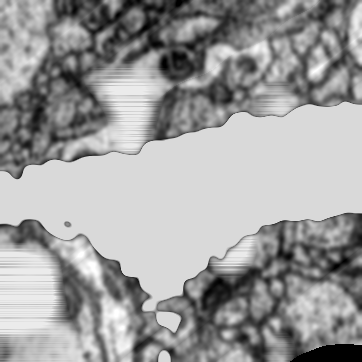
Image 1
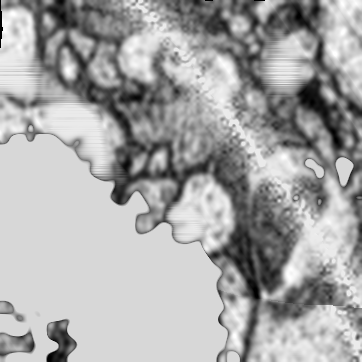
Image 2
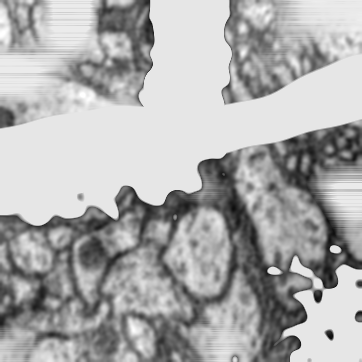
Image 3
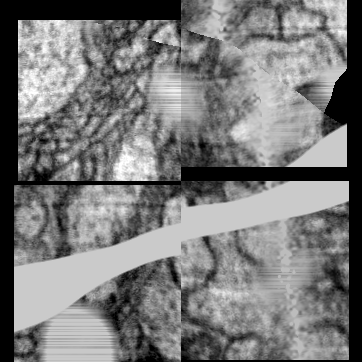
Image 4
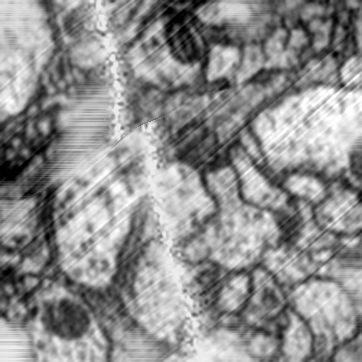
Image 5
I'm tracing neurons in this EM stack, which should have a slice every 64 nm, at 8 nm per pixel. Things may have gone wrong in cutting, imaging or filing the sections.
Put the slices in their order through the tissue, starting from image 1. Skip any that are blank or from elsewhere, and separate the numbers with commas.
1, 2, 5, 3, 4

